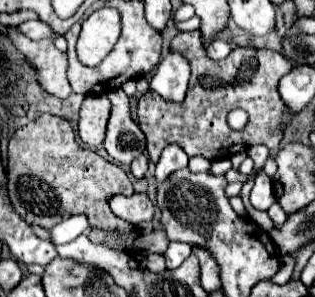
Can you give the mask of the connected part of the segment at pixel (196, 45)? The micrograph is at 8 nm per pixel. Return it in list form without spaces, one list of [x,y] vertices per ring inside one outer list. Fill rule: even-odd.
[[[200,31],[178,33],[176,49],[190,61],[192,77],[186,99],[180,105],[170,105],[160,95],[148,90],[138,101],[138,125],[148,139],[148,157],[158,161],[162,149],[170,143],[178,143],[190,157],[202,155],[206,159],[228,159],[234,153],[262,143],[270,149],[278,147],[280,131],[278,123],[284,115],[284,103],[278,95],[278,81],[292,69],[292,63],[276,51],[236,47],[226,59],[212,61],[206,57],[200,43]],[[232,109],[244,109],[248,113],[248,125],[242,131],[232,131],[226,123],[226,115]],[[236,145],[236,151],[222,151]]]

